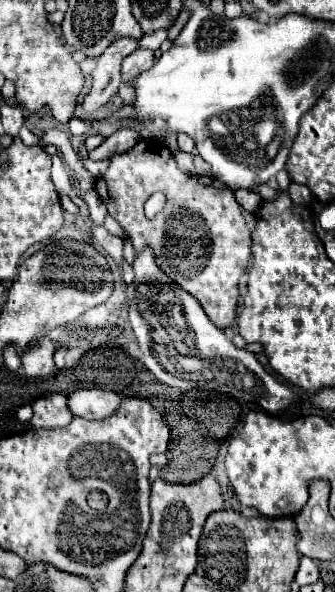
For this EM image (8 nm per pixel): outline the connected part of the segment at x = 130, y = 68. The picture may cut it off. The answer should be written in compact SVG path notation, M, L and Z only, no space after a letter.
M137 49L135 53L131 53L129 57L125 57L125 61L123 61L123 81L127 83L127 85L131 85L131 81L139 75L139 73L143 73L143 71L147 71L151 65L155 63L155 59L153 59L153 53L149 51L149 49Z

